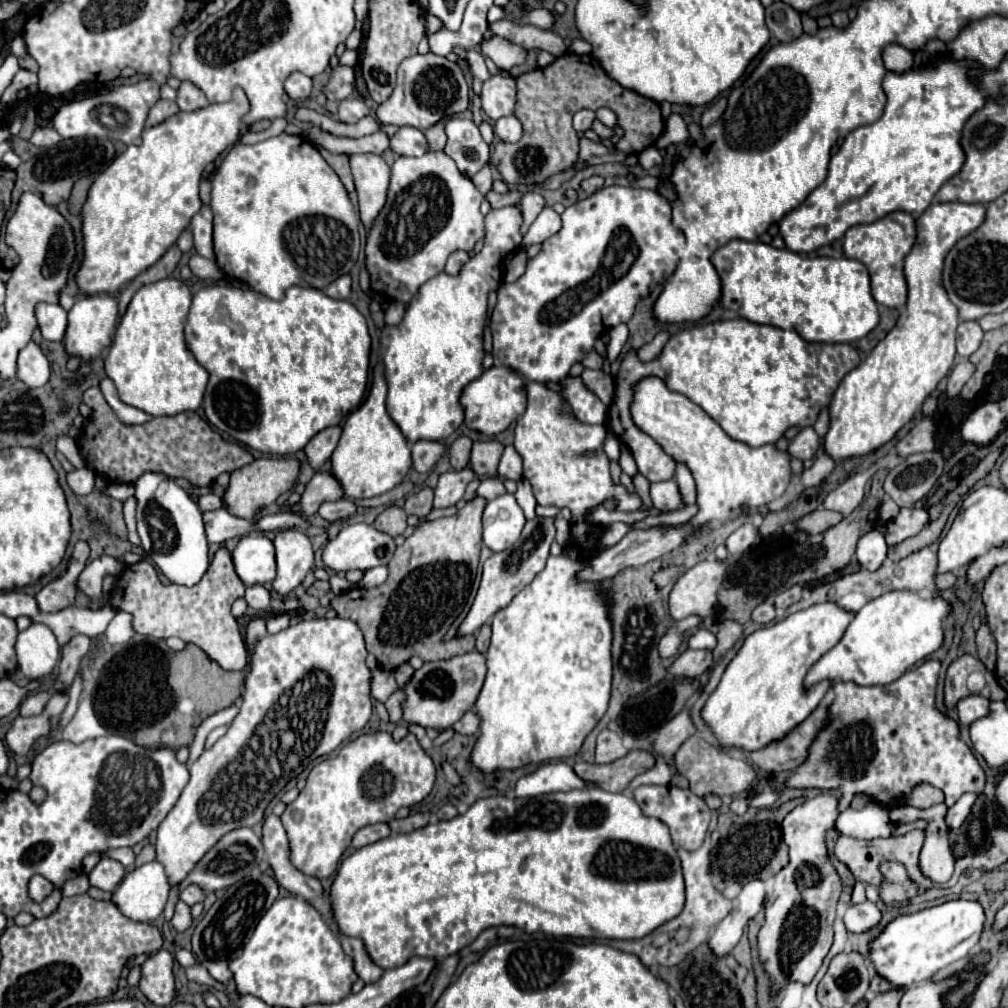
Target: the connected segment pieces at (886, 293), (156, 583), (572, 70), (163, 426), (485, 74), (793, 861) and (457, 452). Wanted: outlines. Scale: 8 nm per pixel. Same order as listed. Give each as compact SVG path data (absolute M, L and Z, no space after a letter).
M891 212L877 222L853 226L845 232L843 252L847 258L859 260L861 264L867 266L869 276L871 276L871 294L877 304L887 306L887 308L897 308L897 310L905 306L907 284L903 276L903 258L913 248L915 234L917 234L915 218L907 212Z
M221 546L203 574L203 578L195 586L181 584L161 584L157 570L151 562L141 560L123 570L123 576L117 580L111 606L117 610L125 610L133 614L133 626L143 636L153 638L169 638L177 636L185 642L197 644L211 660L215 660L223 670L245 670L247 656L245 640L239 632L237 620L231 614L231 604L245 594L245 584L237 576L231 560L231 550Z
M563 54L545 68L537 68L517 76L515 116L523 124L523 136L515 144L497 142L491 154L491 162L501 172L503 182L513 186L531 186L543 182L555 172L573 166L579 152L579 138L571 126L571 118L581 108L599 110L603 106L613 110L617 114L619 126L625 128L625 136L617 144L617 150L621 152L643 152L645 148L653 146L653 142L663 132L659 104L633 90L623 88L619 82L609 78L593 56Z
M99 388L85 390L83 402L93 408L93 414L91 420L83 426L79 448L87 460L87 466L95 472L105 474L109 480L131 484L145 472L163 470L171 478L187 478L195 486L209 486L221 472L233 472L253 462L249 450L245 456L245 448L225 442L217 432L211 430L207 420L203 420L195 412L159 416L141 426L119 426L111 412L111 406L105 402Z
M470 49L467 50L467 58L473 75L473 92L480 95L483 82L491 76L485 64L485 57L480 52Z
M823 792L791 810L781 822L783 840L789 846L789 864L775 874L773 892L765 900L765 924L759 930L759 958L775 990L785 986L787 980L809 984L833 944L835 906L843 886L829 862L825 832L837 816L837 798Z
M459 436L451 448L449 448L449 458L451 458L451 466L455 470L461 470L469 464L469 454L471 454L471 438L467 436Z

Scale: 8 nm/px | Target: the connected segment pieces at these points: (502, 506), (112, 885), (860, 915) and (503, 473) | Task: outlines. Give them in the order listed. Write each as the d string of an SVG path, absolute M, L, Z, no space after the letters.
M503 494L491 500L483 512L483 544L491 552L501 552L513 546L521 536L525 516L513 494Z
M103 856L97 862L97 866L87 874L91 886L107 890L107 892L113 892L119 886L119 882L123 880L123 876L125 876L125 868L121 866L121 862L113 860L109 856Z
M863 902L863 904L847 908L843 920L849 932L863 934L881 922L881 912L873 902Z
M507 446L503 456L501 456L501 462L499 462L499 468L497 468L497 474L501 478L521 478L521 470L523 470L523 462L521 462L521 456L515 452L513 446Z

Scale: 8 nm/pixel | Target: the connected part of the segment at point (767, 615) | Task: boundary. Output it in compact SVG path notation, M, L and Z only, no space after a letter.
M771 602L759 604L759 606L753 610L753 614L751 614L751 620L753 620L753 622L759 622L759 624L767 624L767 622L771 622L773 618L775 618L775 606L773 606Z

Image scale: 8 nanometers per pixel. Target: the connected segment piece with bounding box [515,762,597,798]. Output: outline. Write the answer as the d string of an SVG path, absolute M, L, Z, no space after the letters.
M545 762L533 774L519 778L515 786L517 798L539 796L549 792L565 792L573 788L593 788L597 784L581 780L575 770L565 762Z

